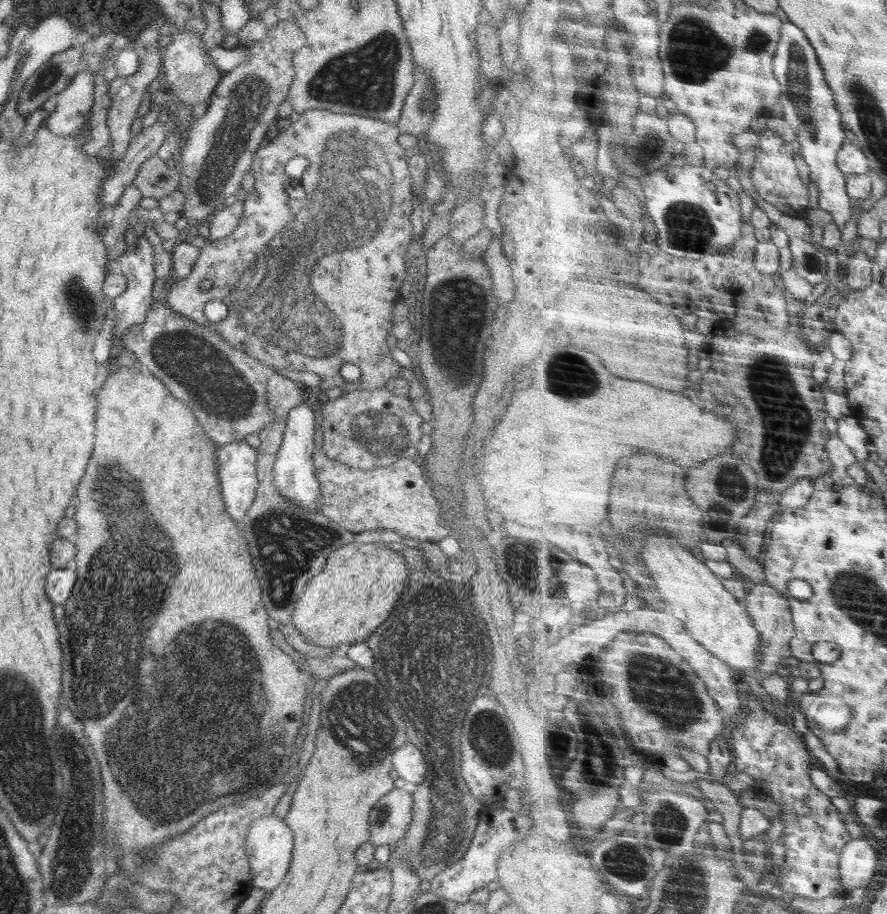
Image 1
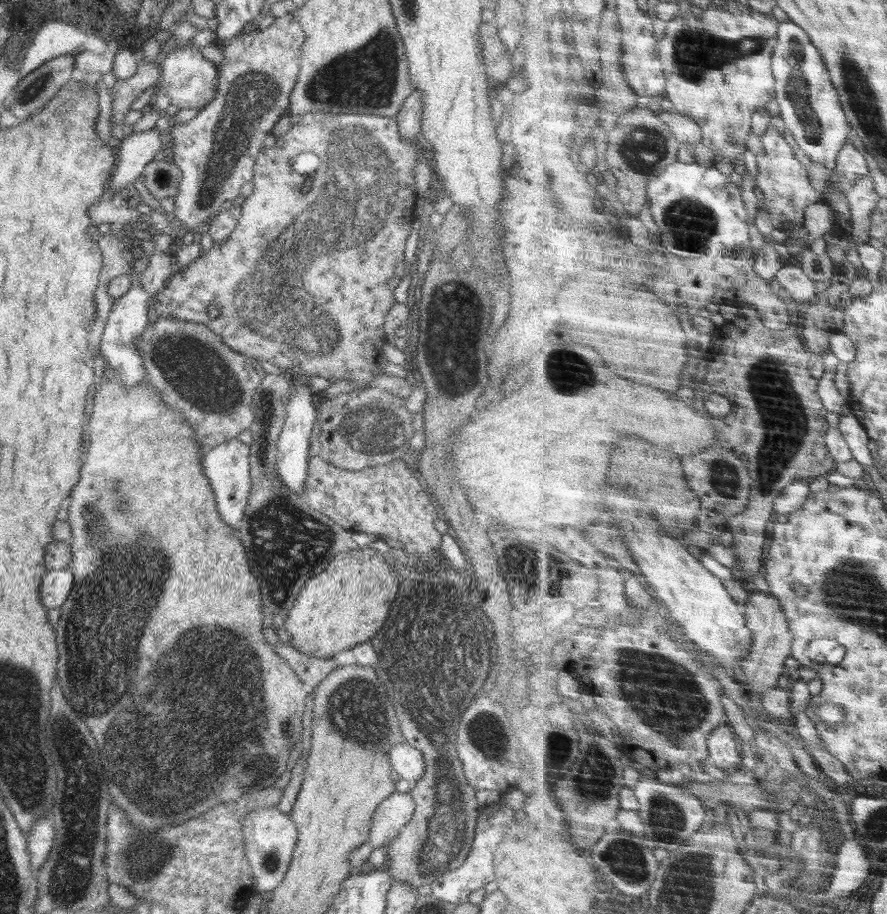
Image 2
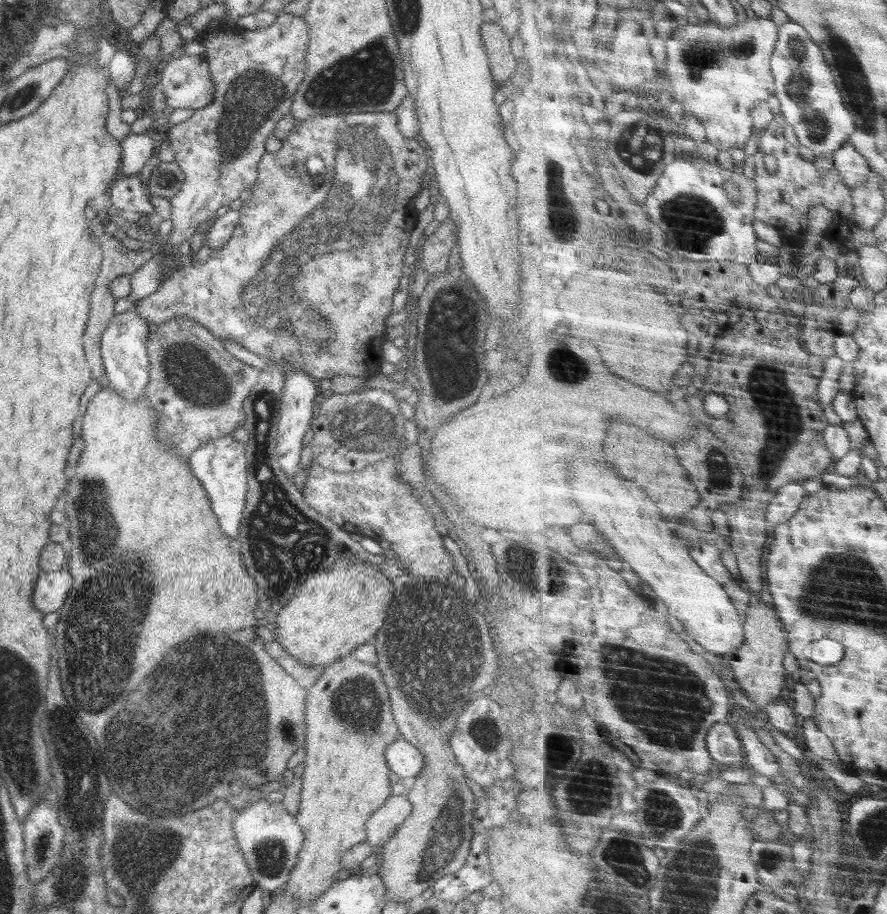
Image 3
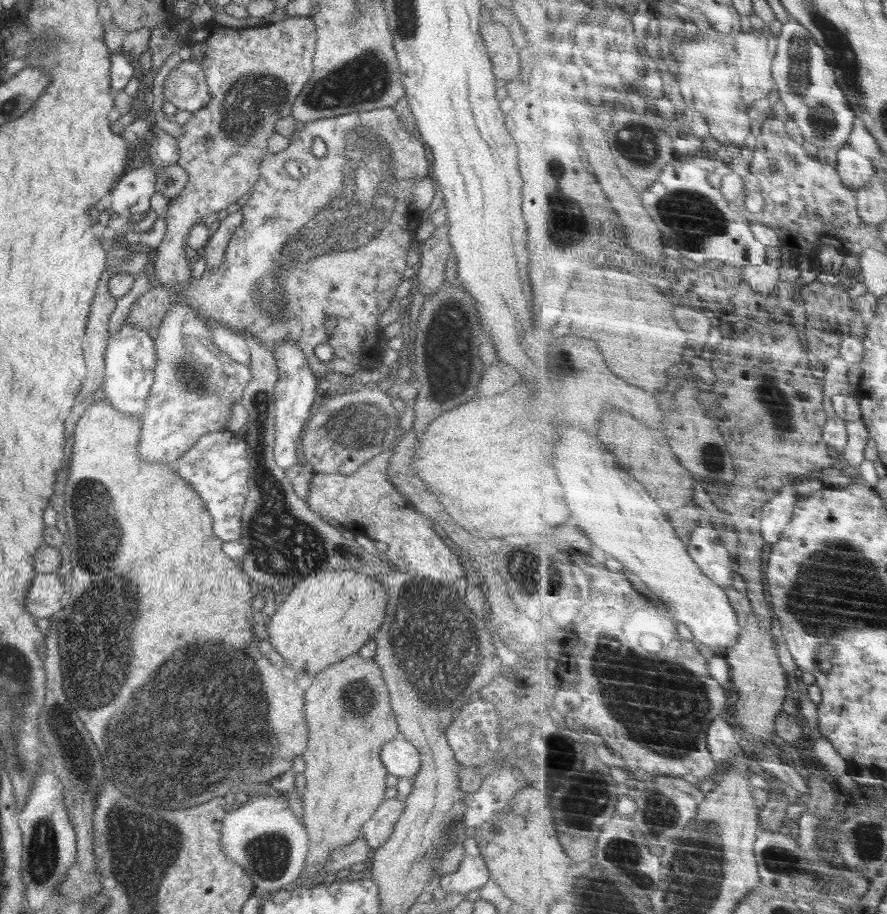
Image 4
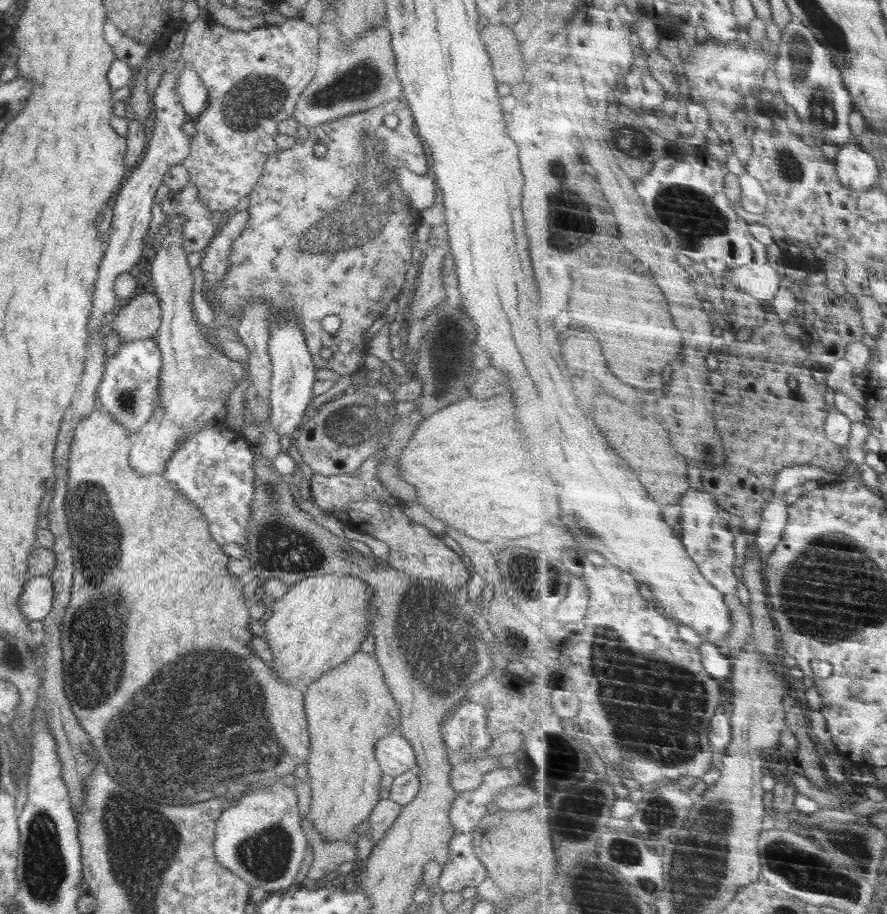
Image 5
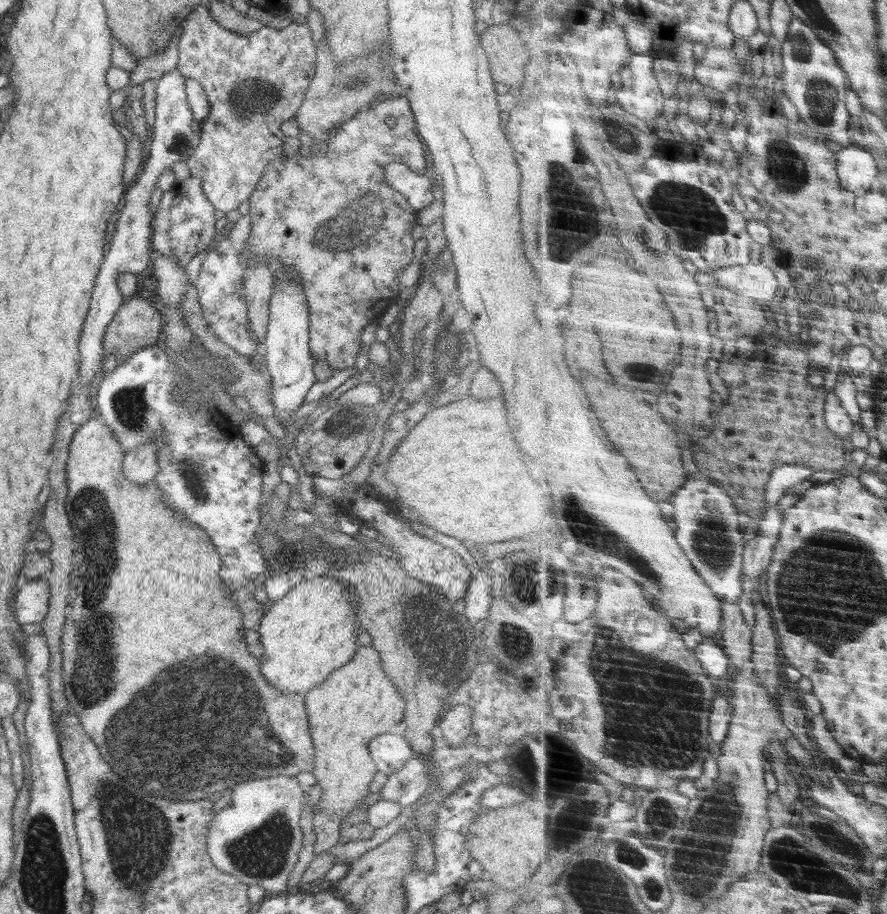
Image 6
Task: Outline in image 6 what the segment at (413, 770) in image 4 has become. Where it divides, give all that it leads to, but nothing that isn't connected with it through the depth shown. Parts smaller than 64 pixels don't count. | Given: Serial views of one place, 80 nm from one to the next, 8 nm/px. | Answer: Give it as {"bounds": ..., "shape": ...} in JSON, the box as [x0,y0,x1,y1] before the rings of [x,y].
{"bounds":[368,733,415,775],"shape":[[[390,733],[372,738],[372,742],[368,744],[368,751],[376,769],[386,775],[402,770],[406,762],[415,755],[405,737]]]}

